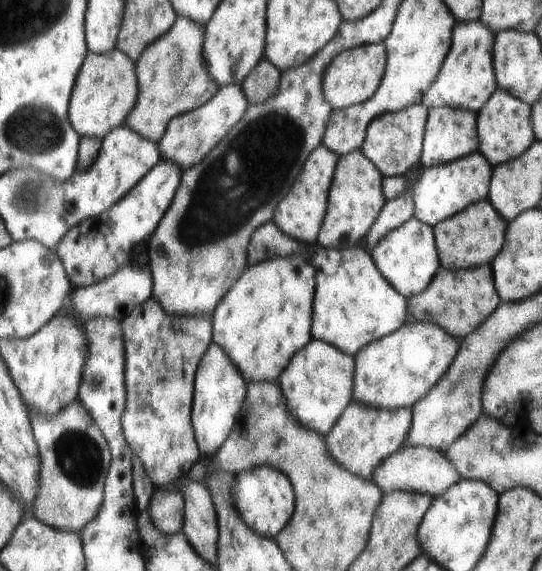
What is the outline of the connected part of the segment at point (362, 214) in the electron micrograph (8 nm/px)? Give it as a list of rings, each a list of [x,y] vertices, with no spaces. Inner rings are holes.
[[[355,150],[353,153],[339,156],[328,193],[327,211],[322,223],[322,229],[318,235],[317,244],[327,249],[343,249],[360,245],[367,233],[369,233],[370,227],[377,221],[382,207],[386,205],[387,199],[383,196],[383,191],[381,190],[384,181],[385,177],[363,155],[362,150]]]

